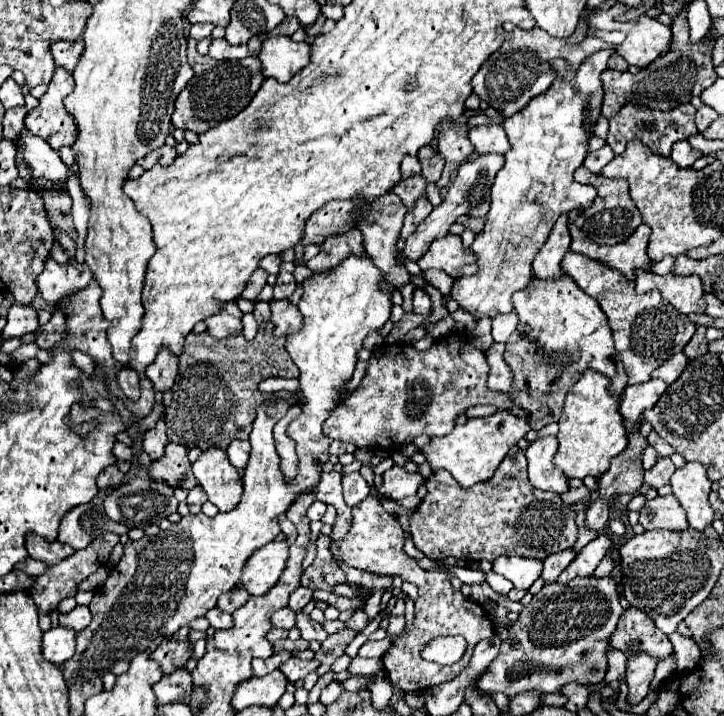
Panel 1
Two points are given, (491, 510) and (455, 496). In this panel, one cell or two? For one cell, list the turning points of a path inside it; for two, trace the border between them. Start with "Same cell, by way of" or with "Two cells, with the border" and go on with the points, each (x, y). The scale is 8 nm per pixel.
Same cell, by way of (476, 497)

